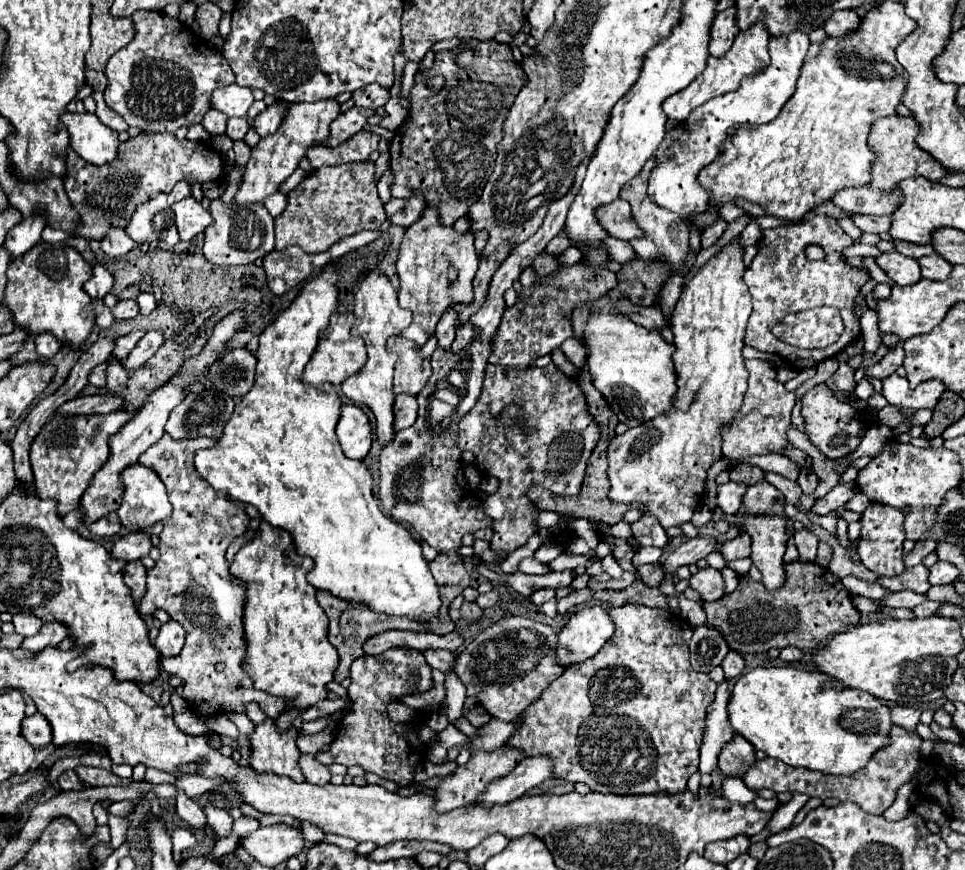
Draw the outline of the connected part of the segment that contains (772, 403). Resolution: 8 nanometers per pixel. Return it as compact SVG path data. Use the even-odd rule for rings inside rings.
M745 360L749 370L749 388L745 392L743 406L735 412L733 422L721 430L723 438L723 456L737 460L747 458L753 454L767 454L777 452L781 454L783 448L789 444L787 428L791 424L791 410L795 406L795 394L785 390L781 382L777 382L777 370L765 360Z

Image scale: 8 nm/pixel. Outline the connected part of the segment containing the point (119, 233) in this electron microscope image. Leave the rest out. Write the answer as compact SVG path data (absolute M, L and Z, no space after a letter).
M111 228L107 236L101 240L101 250L111 258L127 254L129 250L133 250L133 246L135 242L129 238L125 228Z

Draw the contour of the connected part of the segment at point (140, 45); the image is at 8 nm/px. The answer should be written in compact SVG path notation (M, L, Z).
M139 10L133 12L131 20L135 26L133 40L115 52L103 70L107 76L107 88L103 92L105 104L115 110L129 126L145 132L175 132L181 126L199 124L211 106L213 90L235 82L235 74L231 72L227 60L219 50L213 52L213 48L203 38L199 38L195 44L191 32L185 30L177 18L171 18L165 12Z

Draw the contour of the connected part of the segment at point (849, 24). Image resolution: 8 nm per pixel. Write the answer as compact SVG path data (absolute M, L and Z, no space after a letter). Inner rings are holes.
M839 10L833 12L833 16L823 26L823 30L827 32L827 36L843 36L849 30L855 30L859 26L859 20L861 18L853 10Z

